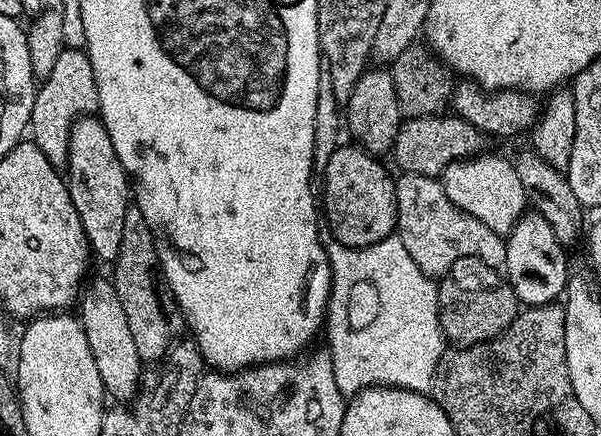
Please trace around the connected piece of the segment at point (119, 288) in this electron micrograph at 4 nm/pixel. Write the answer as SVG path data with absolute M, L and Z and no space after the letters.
M133 204L130 205L127 216L123 216L123 237L119 244L119 256L111 263L111 281L115 292L119 292L119 301L123 303L123 312L127 316L127 325L131 327L131 337L135 339L135 348L139 348L142 363L156 364L173 349L176 336L183 330L183 315L177 309L177 301L173 298L165 276L161 273L161 261L157 255L157 241L153 239L151 228L147 228L147 220L143 212Z

